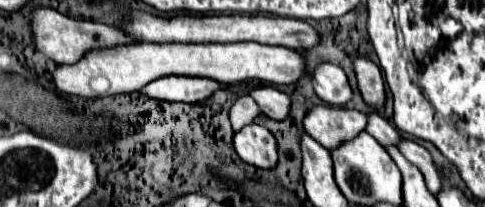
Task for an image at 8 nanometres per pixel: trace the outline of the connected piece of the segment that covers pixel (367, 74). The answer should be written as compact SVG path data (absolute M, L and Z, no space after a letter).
M357 55L353 59L353 71L365 103L373 109L379 109L385 101L385 83L383 83L381 69L369 57Z

